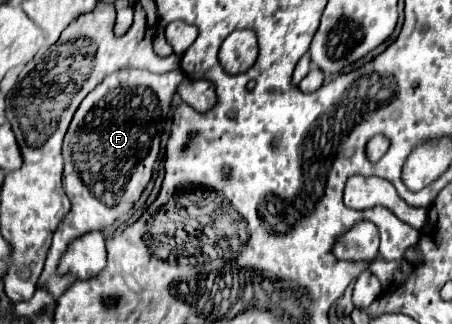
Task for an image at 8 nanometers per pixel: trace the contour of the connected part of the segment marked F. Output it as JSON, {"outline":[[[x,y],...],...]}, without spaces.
{"outline":[[[131,68],[119,70],[89,92],[77,108],[63,140],[63,188],[71,200],[71,210],[55,230],[45,270],[39,278],[39,286],[47,286],[53,298],[59,298],[65,288],[75,282],[73,276],[59,278],[55,274],[67,244],[85,232],[111,226],[139,200],[159,154],[159,140],[169,114],[171,98],[183,78],[183,70],[171,70],[167,74]]]}

